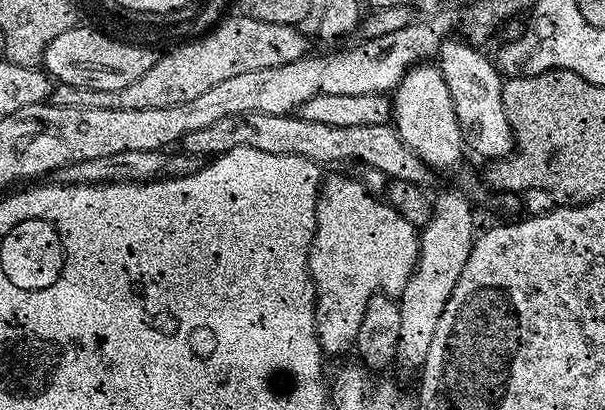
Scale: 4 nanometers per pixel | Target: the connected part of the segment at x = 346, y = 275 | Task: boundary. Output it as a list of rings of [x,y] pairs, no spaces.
[[[331,176],[324,179],[319,189],[319,205],[317,206],[317,226],[315,227],[315,237],[311,243],[311,249],[307,255],[307,269],[311,275],[311,281],[315,283],[315,325],[317,326],[317,338],[319,344],[328,357],[335,356],[338,352],[350,349],[357,338],[357,330],[361,330],[361,318],[365,314],[365,306],[377,295],[398,297],[399,291],[409,282],[409,278],[415,269],[415,263],[419,257],[419,234],[420,229],[414,228],[409,221],[403,217],[404,213],[400,209],[391,207],[386,199],[371,196],[371,192],[359,180],[354,180],[351,176]]]

